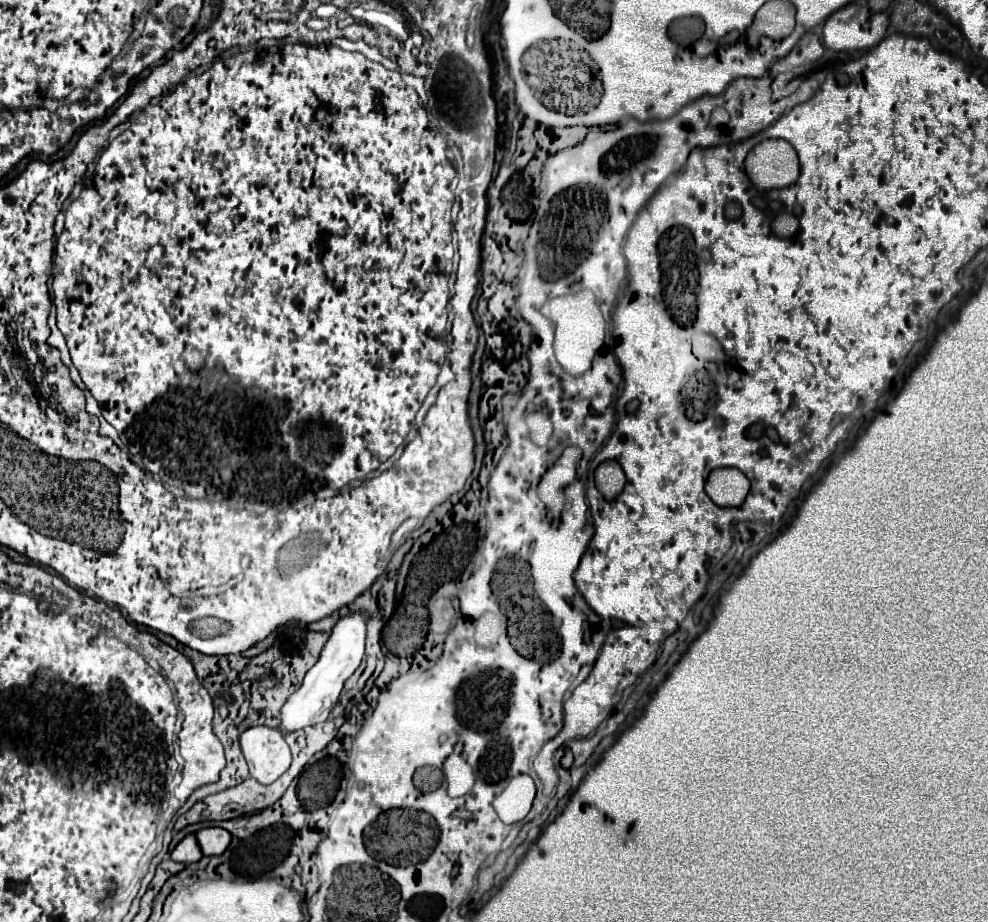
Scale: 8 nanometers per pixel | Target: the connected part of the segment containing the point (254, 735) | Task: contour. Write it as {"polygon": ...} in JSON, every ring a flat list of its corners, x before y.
{"polygon":[[255,726,249,728,241,734,241,748,245,754,245,760,249,764,249,774,263,786,273,784,283,772,287,772,289,764,291,764,291,752,289,746,285,742,285,738,281,738,281,734,277,734,275,728,267,728,267,726]]}

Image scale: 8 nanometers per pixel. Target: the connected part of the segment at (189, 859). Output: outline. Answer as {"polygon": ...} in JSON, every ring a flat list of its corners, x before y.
{"polygon":[[189,834,187,838,183,838,175,850,171,852,171,858,173,862,183,862,183,864,193,864,193,862,199,862,201,860,201,850,197,850,197,840,193,834]]}

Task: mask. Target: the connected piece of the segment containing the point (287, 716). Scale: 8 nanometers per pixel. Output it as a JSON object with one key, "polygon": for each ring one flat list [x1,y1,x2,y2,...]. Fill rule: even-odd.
{"polygon":[[351,612,351,614,337,620,327,644,321,650,321,656,319,656,317,664,307,670,301,688,295,690,285,700,285,704,281,708,281,722,279,722,277,730,283,736,287,736,291,732,297,732,305,726,313,726,313,724,319,724,319,722,327,720,329,712,333,710,333,706,339,700,339,694,343,690,345,680,361,664,363,650,365,650,365,622,367,622,367,616,363,612]]}

